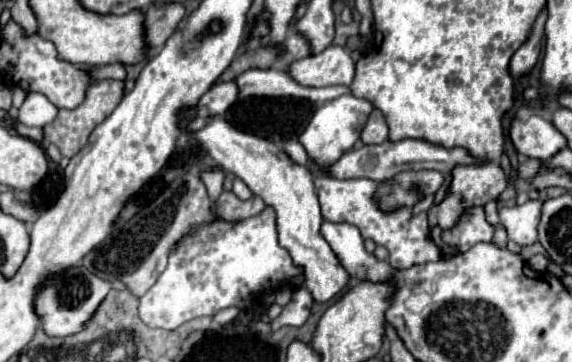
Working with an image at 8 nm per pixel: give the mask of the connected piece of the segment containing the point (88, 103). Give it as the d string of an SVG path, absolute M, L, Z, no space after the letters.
M110 79L92 81L86 89L86 97L84 97L82 105L78 105L76 109L58 109L56 119L52 123L44 125L44 139L48 143L54 143L64 157L68 157L68 159L74 157L86 145L92 129L98 127L118 107L122 97L124 97L124 81L110 81Z

